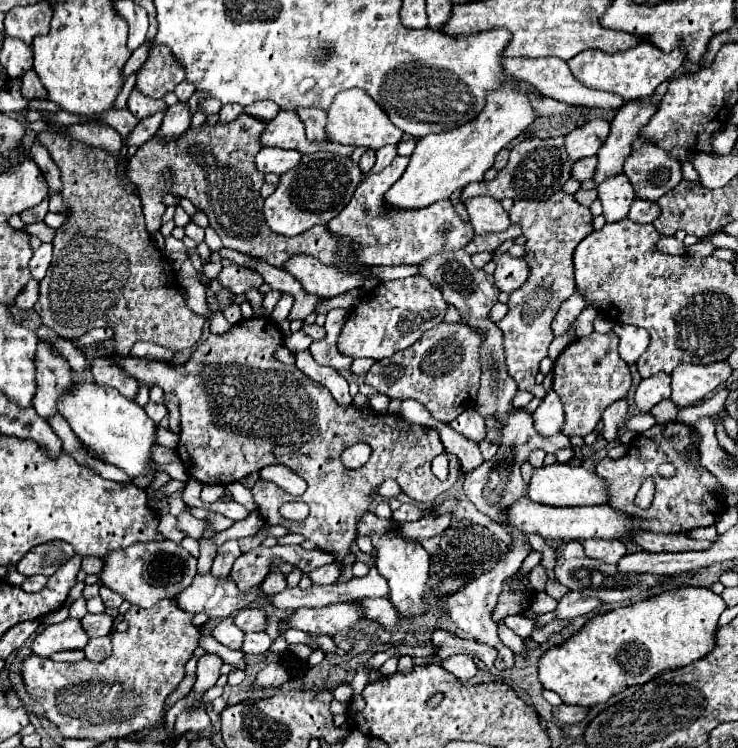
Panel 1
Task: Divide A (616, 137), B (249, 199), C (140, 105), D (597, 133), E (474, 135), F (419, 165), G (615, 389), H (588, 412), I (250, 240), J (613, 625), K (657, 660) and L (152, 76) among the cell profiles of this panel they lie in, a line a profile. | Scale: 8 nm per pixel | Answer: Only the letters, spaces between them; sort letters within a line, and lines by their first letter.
A
B I
C
D
E F
G H
J K
L

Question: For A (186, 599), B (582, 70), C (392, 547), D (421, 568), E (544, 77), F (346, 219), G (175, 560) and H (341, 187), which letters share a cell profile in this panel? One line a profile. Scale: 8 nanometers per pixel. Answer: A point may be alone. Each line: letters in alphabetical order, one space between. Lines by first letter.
A
B
C D
E
F
G
H

